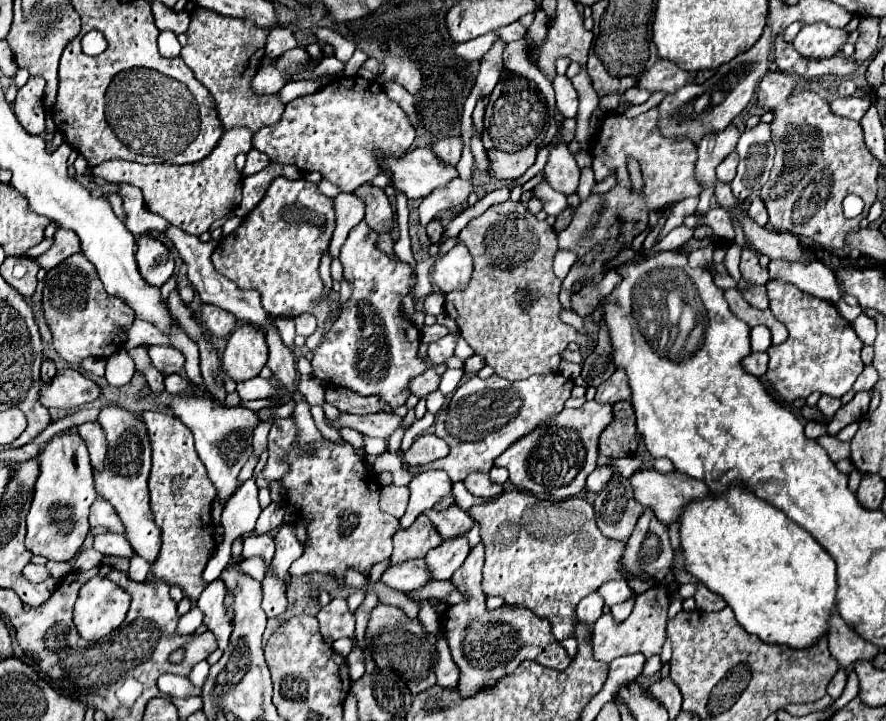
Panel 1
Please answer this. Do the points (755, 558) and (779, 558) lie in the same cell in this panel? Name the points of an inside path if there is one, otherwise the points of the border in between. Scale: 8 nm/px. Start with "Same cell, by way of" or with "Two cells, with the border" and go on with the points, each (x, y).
Same cell, by way of (766, 560)

